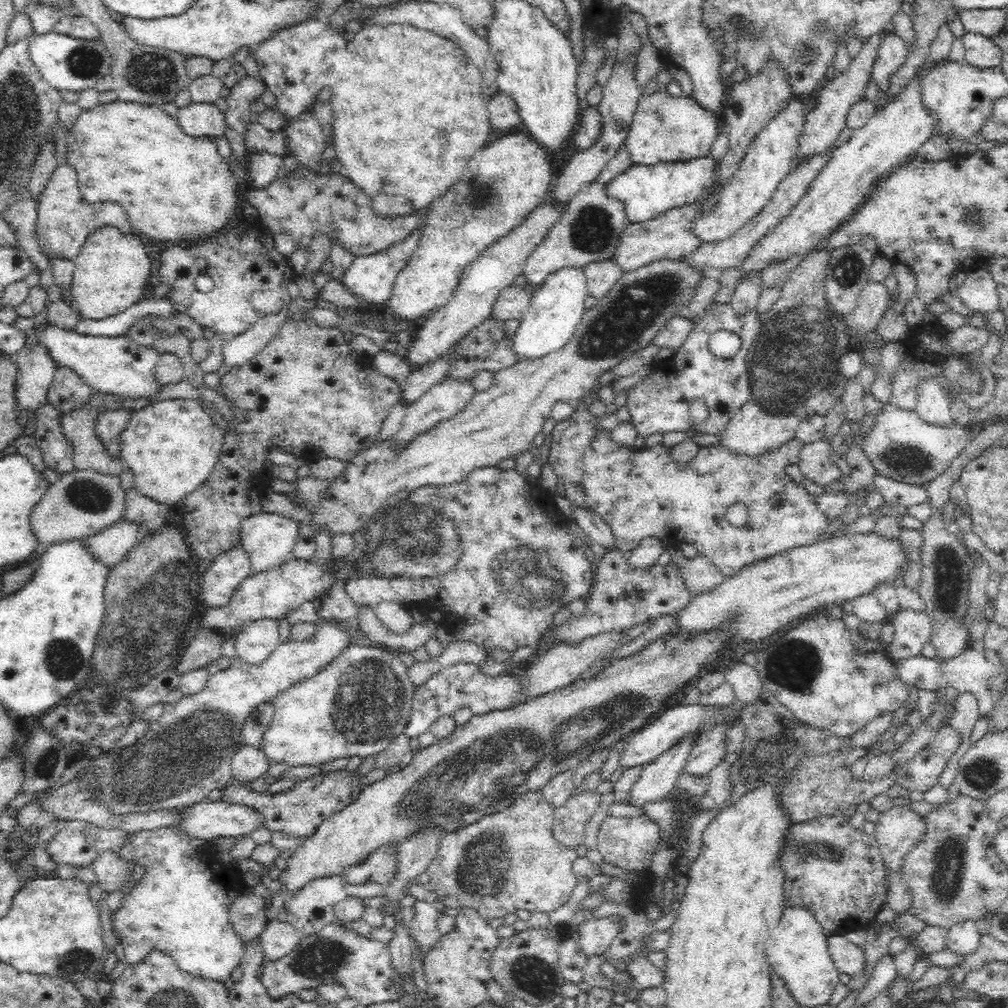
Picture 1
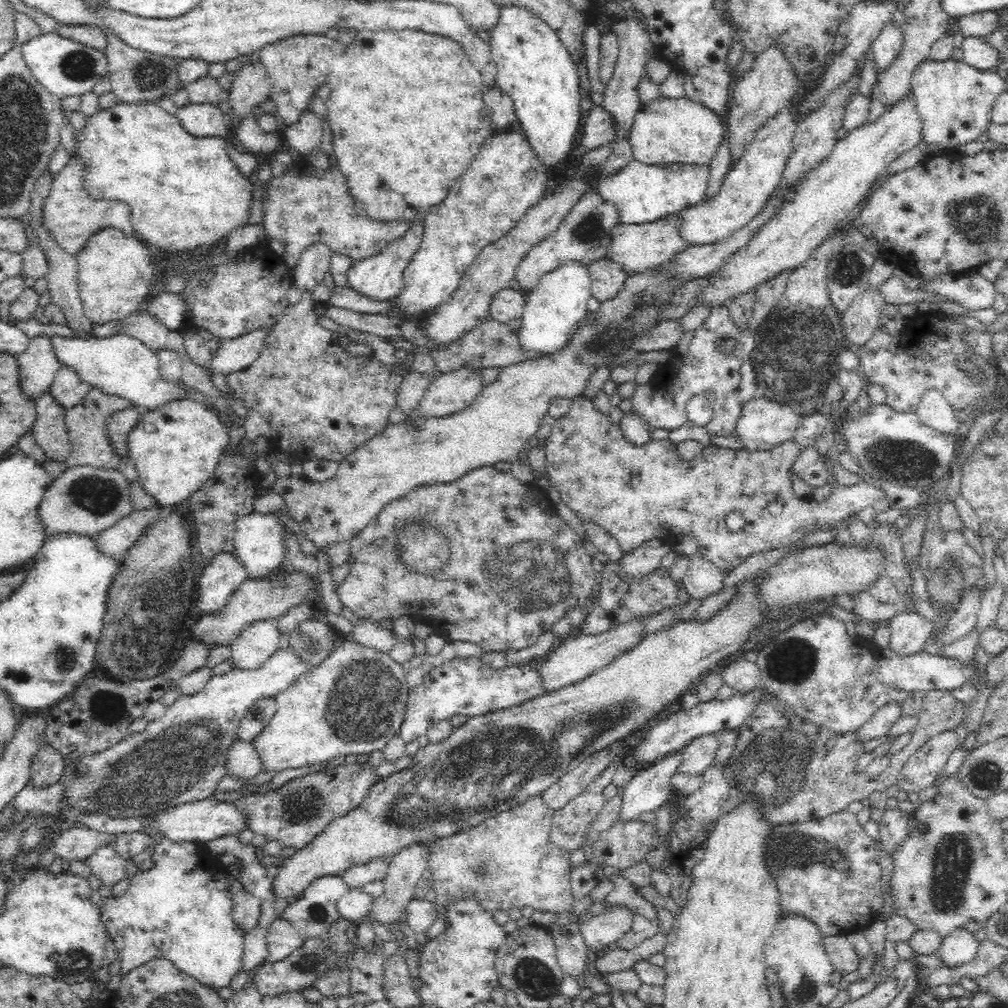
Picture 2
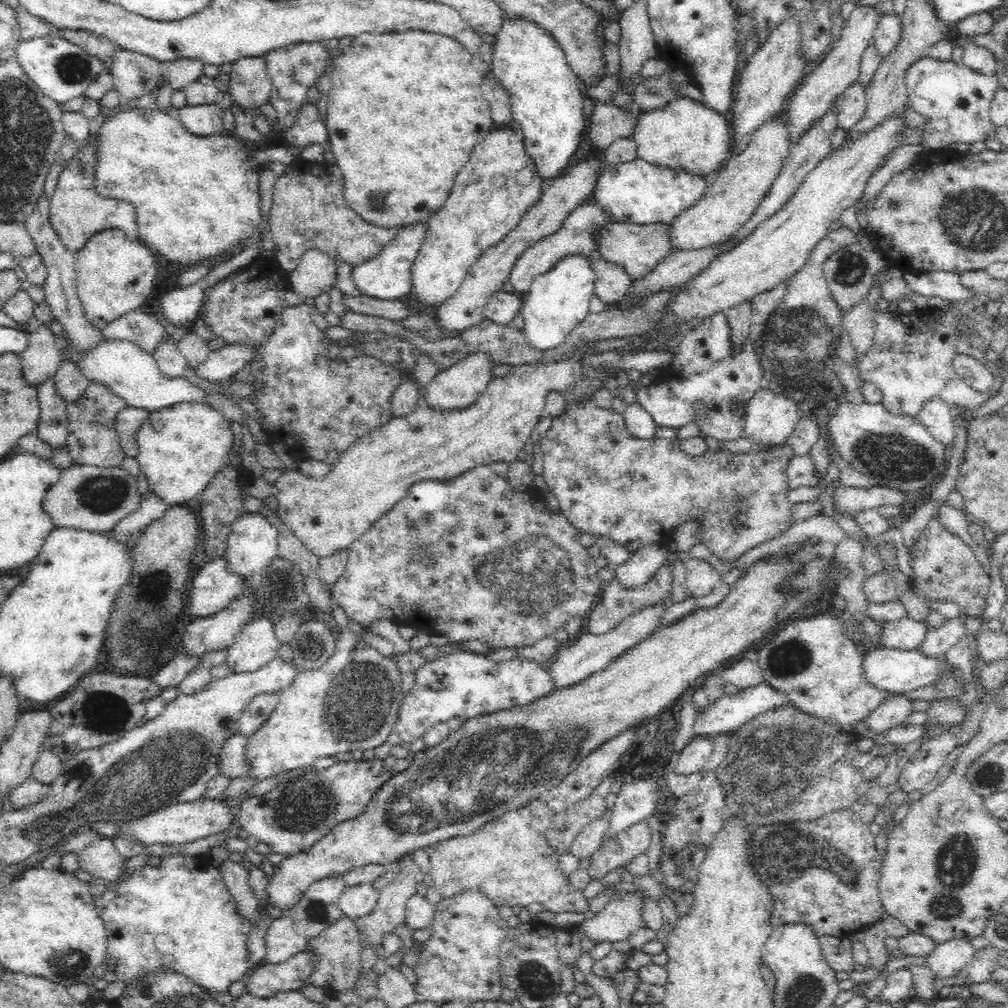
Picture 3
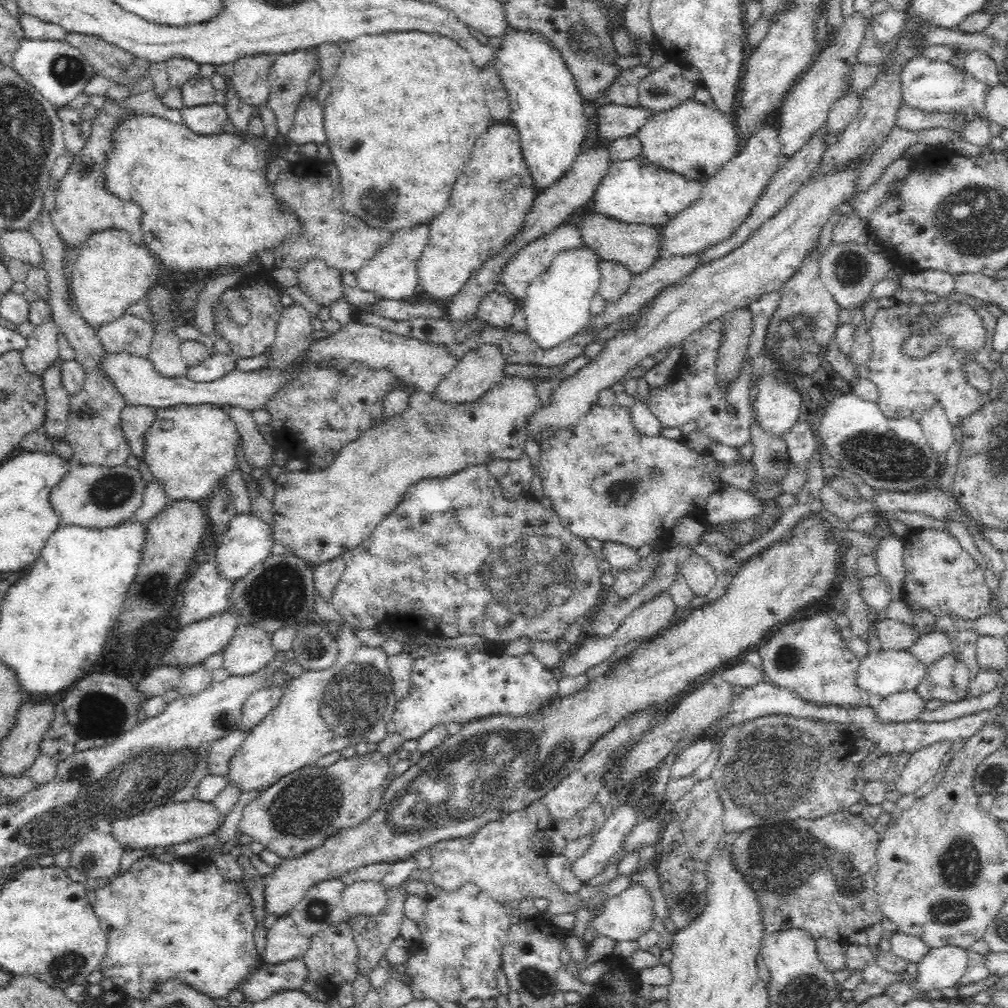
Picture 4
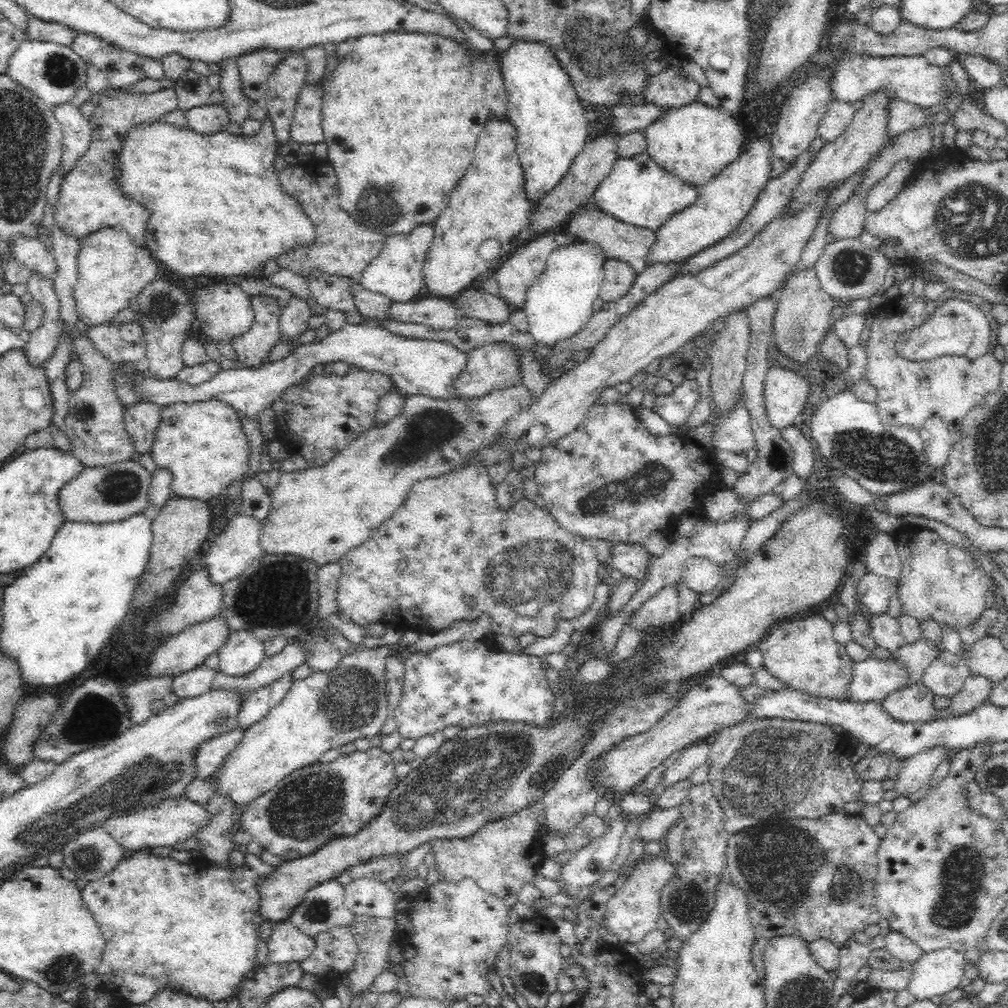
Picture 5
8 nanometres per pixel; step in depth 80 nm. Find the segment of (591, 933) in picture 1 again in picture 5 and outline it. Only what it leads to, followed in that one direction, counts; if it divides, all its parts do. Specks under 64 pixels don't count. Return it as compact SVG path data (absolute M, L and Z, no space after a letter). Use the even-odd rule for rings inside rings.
M644 855L634 865L623 886L610 897L602 921L603 927L606 927L610 934L614 934L620 944L630 943L636 945L640 943L646 934L657 930L661 888L673 874L673 866L661 860L660 856L650 857Z

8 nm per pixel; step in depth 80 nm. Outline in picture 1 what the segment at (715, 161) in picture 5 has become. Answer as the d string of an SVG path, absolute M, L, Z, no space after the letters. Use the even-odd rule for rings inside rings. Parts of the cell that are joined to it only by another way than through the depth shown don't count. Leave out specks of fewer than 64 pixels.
M658 90L638 100L624 145L632 164L687 161L709 154L721 126L720 116L701 108L692 97L676 98Z

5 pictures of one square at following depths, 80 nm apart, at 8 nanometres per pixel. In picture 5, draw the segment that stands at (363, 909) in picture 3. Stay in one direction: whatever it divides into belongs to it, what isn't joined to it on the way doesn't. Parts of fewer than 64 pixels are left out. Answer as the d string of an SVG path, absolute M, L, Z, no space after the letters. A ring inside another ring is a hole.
M360 878L345 886L344 902L354 916L390 918L397 910L394 891L376 879Z

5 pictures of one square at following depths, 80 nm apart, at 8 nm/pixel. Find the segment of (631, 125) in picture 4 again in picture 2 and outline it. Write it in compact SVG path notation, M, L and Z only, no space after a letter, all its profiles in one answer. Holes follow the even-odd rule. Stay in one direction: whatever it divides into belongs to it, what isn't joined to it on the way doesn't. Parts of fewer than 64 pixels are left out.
M594 105L583 122L579 146L589 151L611 139L613 124L609 114L600 105Z

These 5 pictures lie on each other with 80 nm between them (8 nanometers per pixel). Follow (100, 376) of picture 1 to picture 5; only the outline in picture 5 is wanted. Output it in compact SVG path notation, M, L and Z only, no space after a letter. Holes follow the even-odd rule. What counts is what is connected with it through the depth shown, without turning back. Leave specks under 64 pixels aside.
M346 323L340 330L330 333L322 340L315 339L309 344L299 345L291 355L276 362L264 364L258 368L224 369L220 374L212 376L206 382L190 385L180 381L178 377L162 379L154 377L144 362L115 364L117 372L133 374L135 379L129 384L138 403L152 403L160 407L172 404L208 402L218 400L231 406L234 410L248 415L260 426L259 417L264 408L278 397L291 384L297 383L316 364L333 362L345 367L360 367L365 371L386 373L393 380L394 390L408 395L426 395L432 398L448 399L449 384L463 370L466 362L466 352L462 352L453 344L434 340L416 340L410 337L398 336L386 329L366 323Z

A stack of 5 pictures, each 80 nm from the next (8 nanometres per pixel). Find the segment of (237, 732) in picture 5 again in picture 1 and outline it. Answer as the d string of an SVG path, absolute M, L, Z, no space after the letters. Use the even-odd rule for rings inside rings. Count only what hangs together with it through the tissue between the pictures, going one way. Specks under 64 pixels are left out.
M242 746L234 754L231 769L234 778L240 782L252 782L264 777L270 768L270 759L262 749Z

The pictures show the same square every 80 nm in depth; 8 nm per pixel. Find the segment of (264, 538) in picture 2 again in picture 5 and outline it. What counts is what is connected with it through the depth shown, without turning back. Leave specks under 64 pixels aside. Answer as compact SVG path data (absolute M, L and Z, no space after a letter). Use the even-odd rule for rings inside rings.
M242 512L233 513L229 522L224 526L220 536L209 548L204 558L204 564L210 572L214 584L224 585L230 580L239 578L248 568L249 564L260 560L264 556L264 547L261 543L262 521Z

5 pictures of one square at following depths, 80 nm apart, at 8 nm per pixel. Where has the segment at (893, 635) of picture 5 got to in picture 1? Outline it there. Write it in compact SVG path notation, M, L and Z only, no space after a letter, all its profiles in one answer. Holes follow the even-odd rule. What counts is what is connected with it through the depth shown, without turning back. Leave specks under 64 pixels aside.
M901 609L893 615L894 636L887 646L893 662L920 655L924 644L930 640L932 620L926 612Z

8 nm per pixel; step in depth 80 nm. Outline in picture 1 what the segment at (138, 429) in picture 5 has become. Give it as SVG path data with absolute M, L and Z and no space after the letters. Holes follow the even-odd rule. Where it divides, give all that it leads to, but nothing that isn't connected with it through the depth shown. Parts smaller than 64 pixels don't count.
M128 410L99 413L94 421L94 435L98 436L108 456L119 458L119 437L126 428Z

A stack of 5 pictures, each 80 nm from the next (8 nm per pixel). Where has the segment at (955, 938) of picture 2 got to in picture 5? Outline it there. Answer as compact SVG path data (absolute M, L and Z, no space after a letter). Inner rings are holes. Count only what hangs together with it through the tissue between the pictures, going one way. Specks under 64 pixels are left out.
M954 948L925 953L912 966L907 989L916 1001L945 996L960 986L966 972L965 954Z

